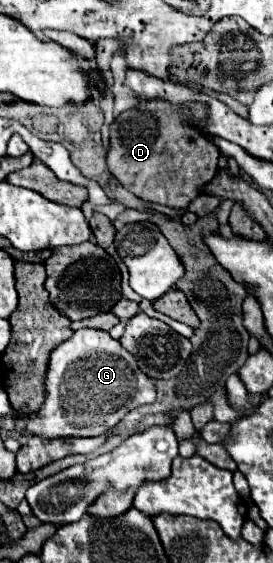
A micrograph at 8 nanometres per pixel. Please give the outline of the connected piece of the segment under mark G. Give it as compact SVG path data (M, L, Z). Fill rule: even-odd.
M77 330L69 340L59 344L51 352L47 382L45 382L47 398L39 408L37 416L29 418L27 430L39 434L43 438L57 438L57 436L99 436L111 428L115 428L125 414L131 410L153 404L155 402L155 384L149 376L145 376L133 356L121 346L119 340L111 338L109 332L103 330Z

